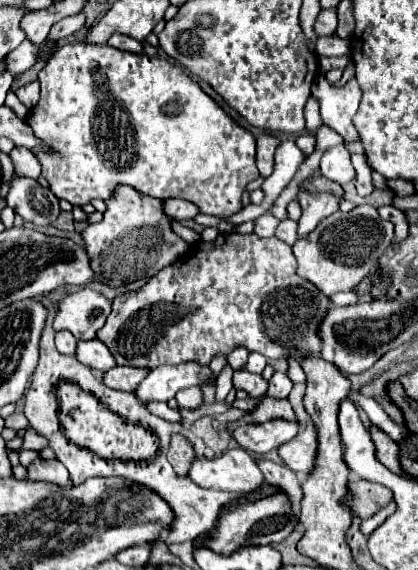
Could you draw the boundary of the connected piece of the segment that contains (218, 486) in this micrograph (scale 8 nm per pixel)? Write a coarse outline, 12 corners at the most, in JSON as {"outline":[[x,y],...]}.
{"outline":[[243,450],[195,458],[187,476],[211,490],[253,492],[263,484]]}

